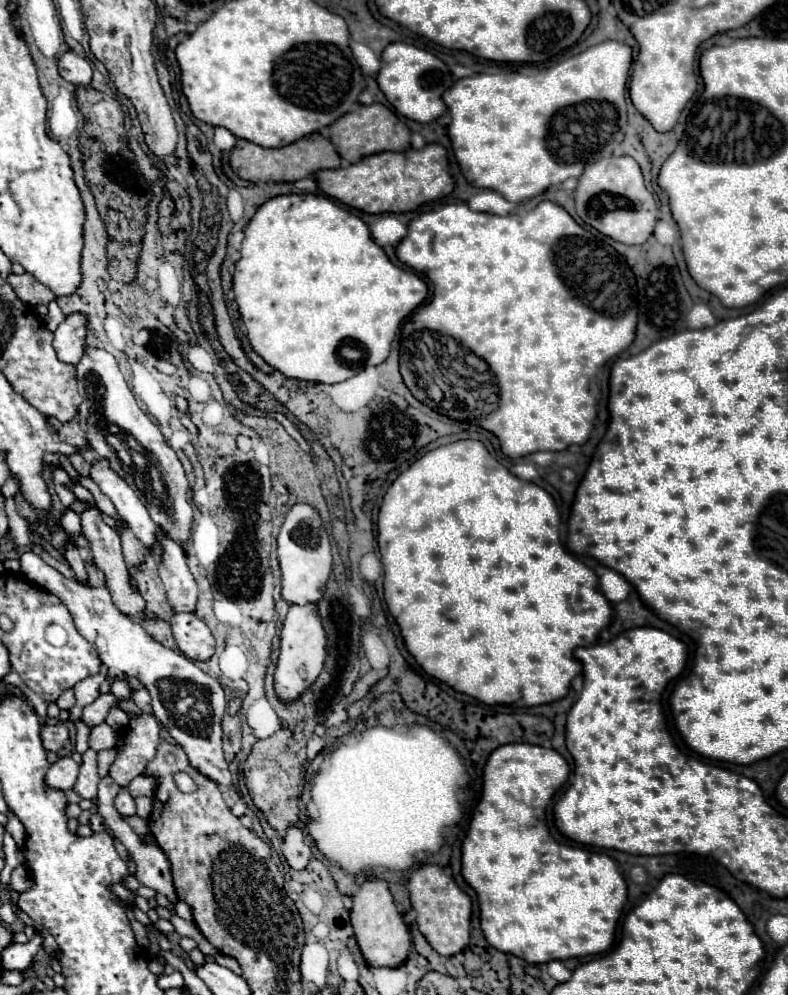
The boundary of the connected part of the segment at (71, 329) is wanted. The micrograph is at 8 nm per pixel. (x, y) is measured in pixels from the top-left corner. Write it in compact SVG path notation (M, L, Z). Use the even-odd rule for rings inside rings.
M69 315L55 331L53 349L57 353L57 359L75 365L83 357L83 347L85 347L85 317Z

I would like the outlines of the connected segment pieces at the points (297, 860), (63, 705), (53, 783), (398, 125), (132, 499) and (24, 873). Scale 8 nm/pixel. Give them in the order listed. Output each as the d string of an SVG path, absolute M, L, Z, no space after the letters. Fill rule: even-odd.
M289 827L281 851L293 871L303 871L311 859L311 847L305 841L305 835L299 827Z
M73 689L65 690L57 699L56 704L61 710L70 710L76 703Z
M61 757L57 763L51 765L51 769L45 775L45 783L53 789L59 791L69 791L75 781L77 781L77 773L79 773L79 765L71 759L71 757Z
M381 103L363 105L355 113L347 113L345 117L339 117L333 125L329 125L329 141L347 163L357 163L361 157L381 151L405 151L409 149L409 137L411 131L407 129L407 125Z
M97 459L91 465L91 479L99 485L99 489L113 501L115 509L119 511L121 519L125 519L125 523L133 529L135 537L147 547L151 549L151 545L155 543L155 531L157 525L155 521L149 517L145 505L141 503L141 499L133 493L133 489L127 485L127 481L111 469L107 459Z
M19 865L19 867L15 867L13 869L13 873L11 873L11 883L9 883L9 889L13 889L13 891L25 891L25 889L29 889L29 885L33 885L33 879L29 877L29 869L25 867L25 865Z

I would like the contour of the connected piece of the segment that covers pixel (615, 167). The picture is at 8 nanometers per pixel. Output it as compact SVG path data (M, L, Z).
M603 157L587 165L575 189L575 209L587 225L623 245L645 243L659 215L655 195L647 191L641 169L631 157Z

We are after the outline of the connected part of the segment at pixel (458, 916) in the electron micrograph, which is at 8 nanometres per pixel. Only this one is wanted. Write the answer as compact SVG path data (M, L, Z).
M425 865L413 871L409 879L411 907L417 911L417 927L427 943L443 957L463 951L469 943L469 919L471 919L471 897L463 893L457 883L443 873L437 865Z

